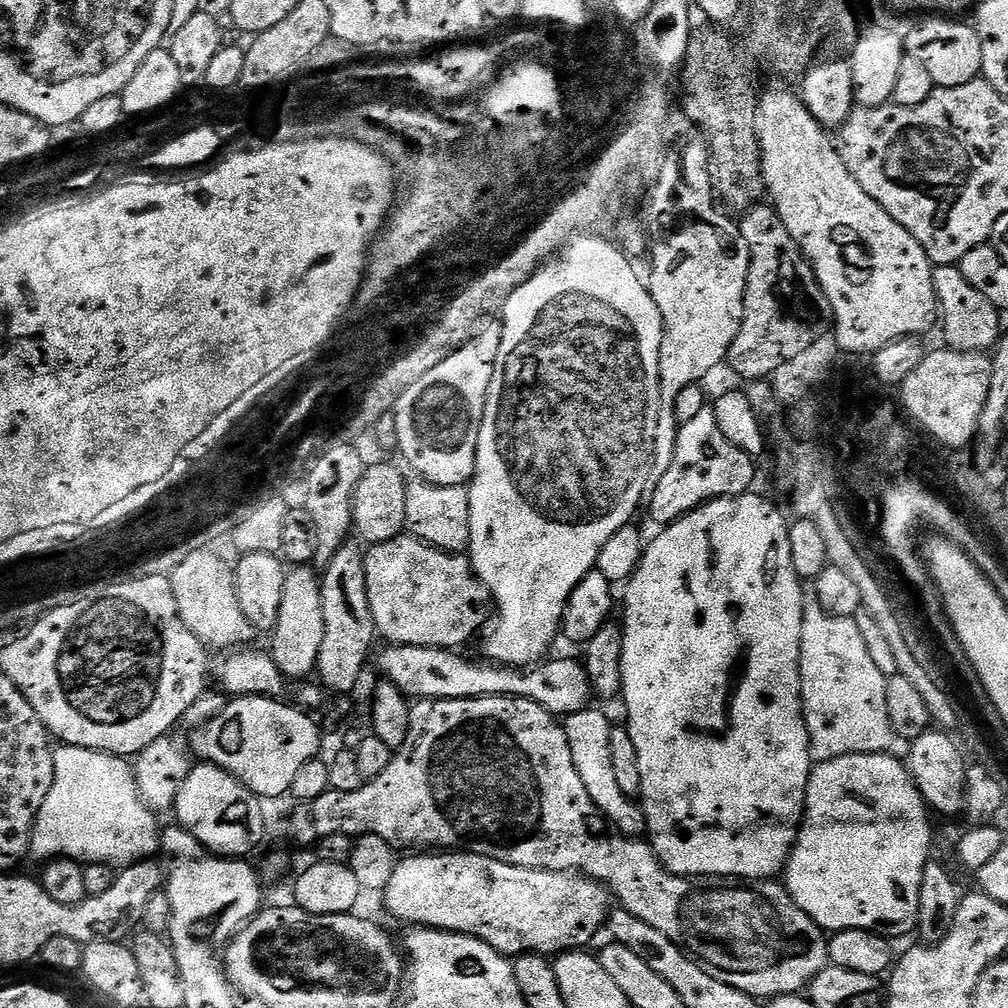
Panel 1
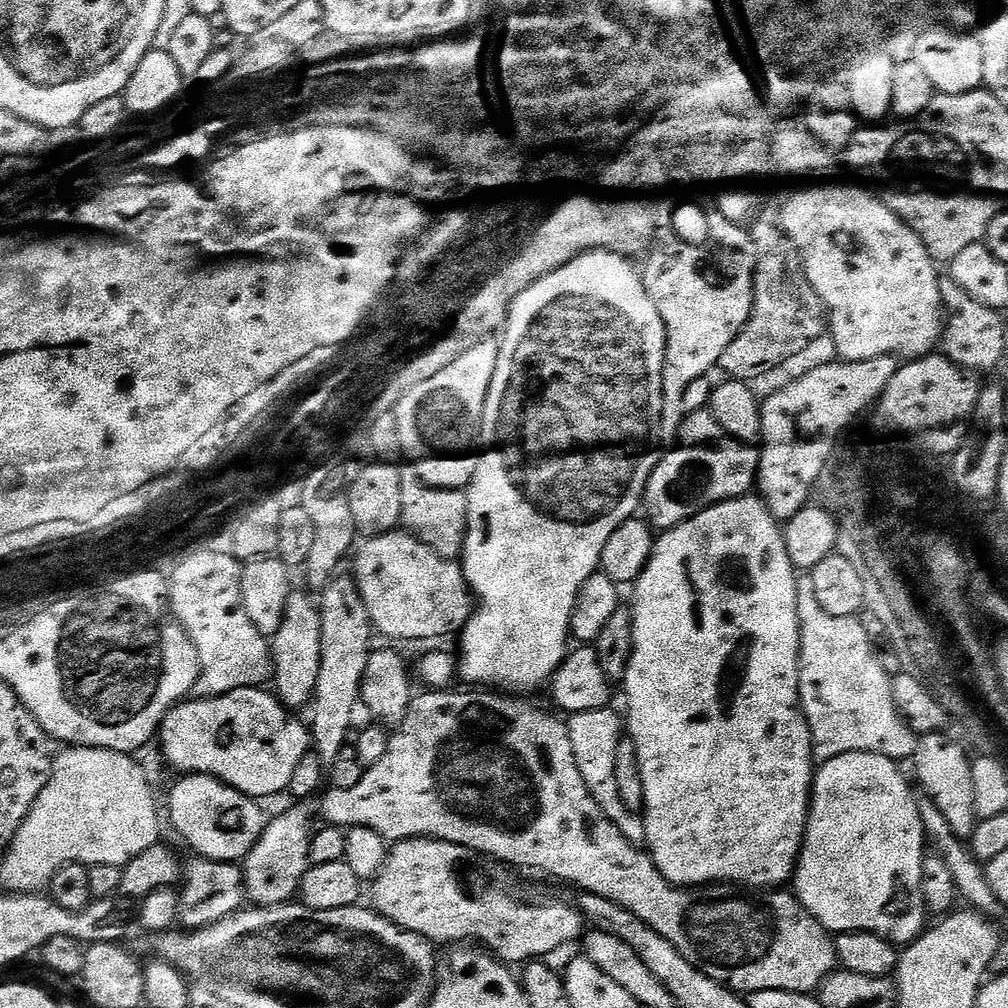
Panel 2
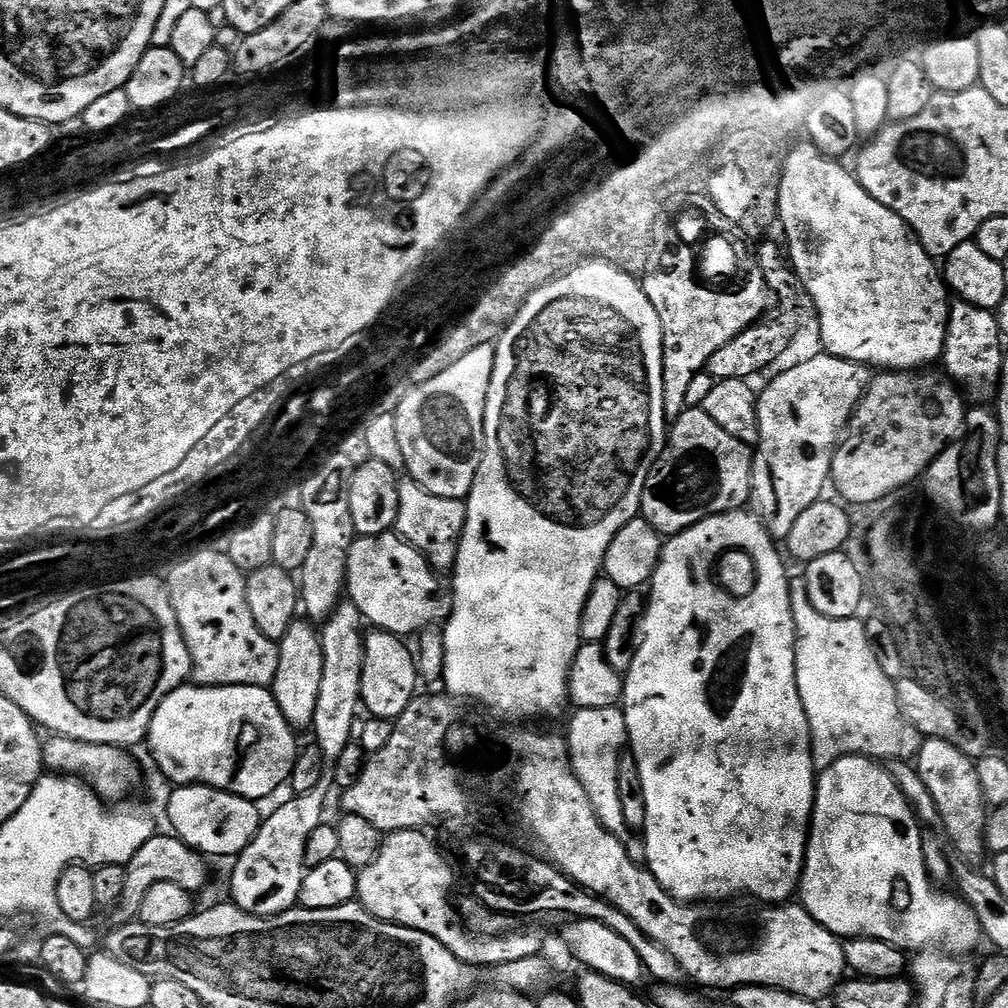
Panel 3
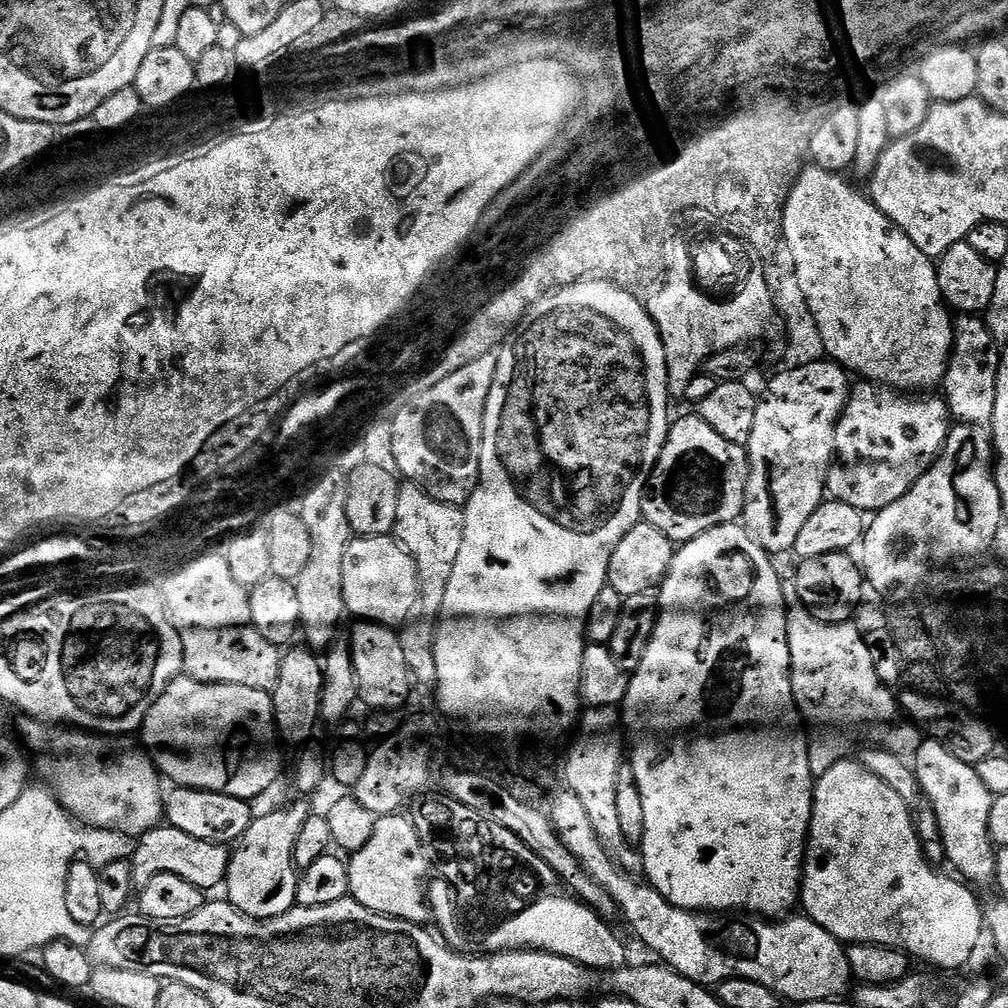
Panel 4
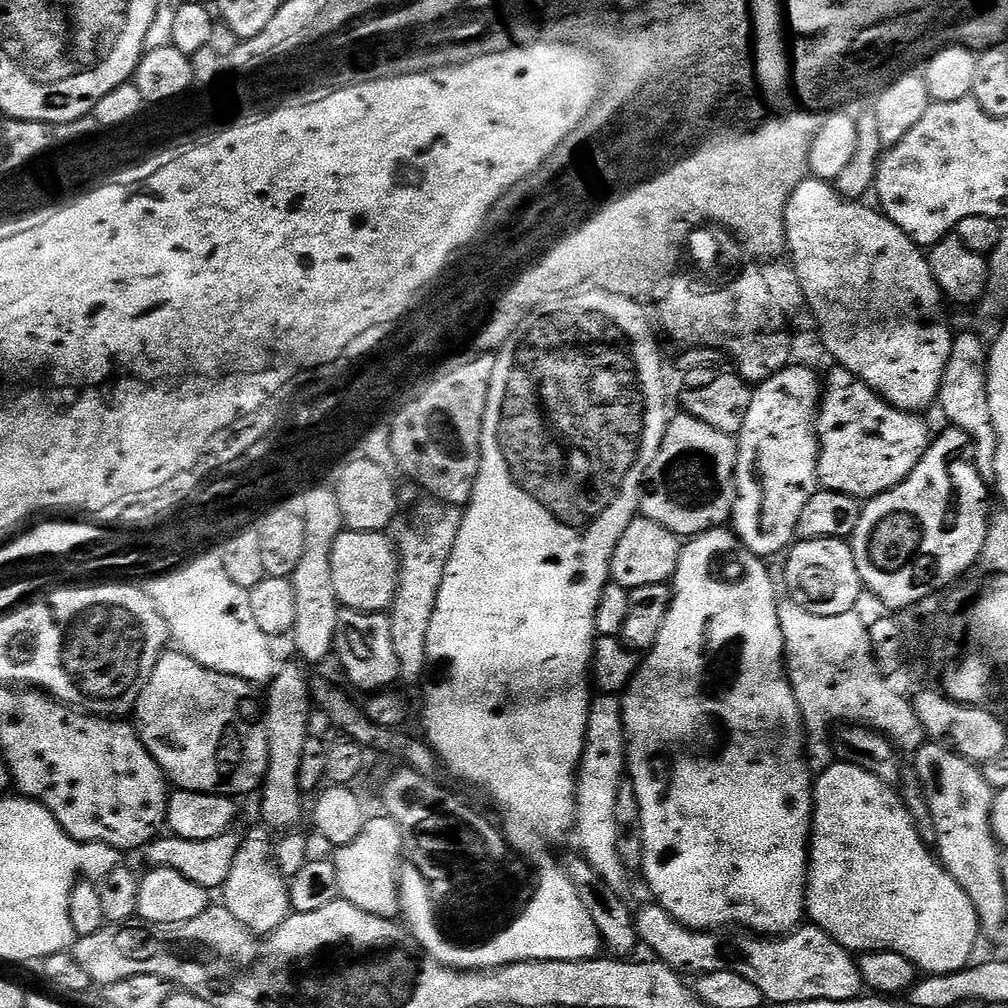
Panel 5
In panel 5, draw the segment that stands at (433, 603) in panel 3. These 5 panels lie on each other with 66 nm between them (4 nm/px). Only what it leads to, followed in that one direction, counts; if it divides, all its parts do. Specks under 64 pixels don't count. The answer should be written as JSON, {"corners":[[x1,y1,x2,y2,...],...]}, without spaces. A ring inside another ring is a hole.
{"corners":[[340,532,331,551,331,574,336,597,343,607,359,612,387,613,400,585,400,558,396,545,384,532]]}

